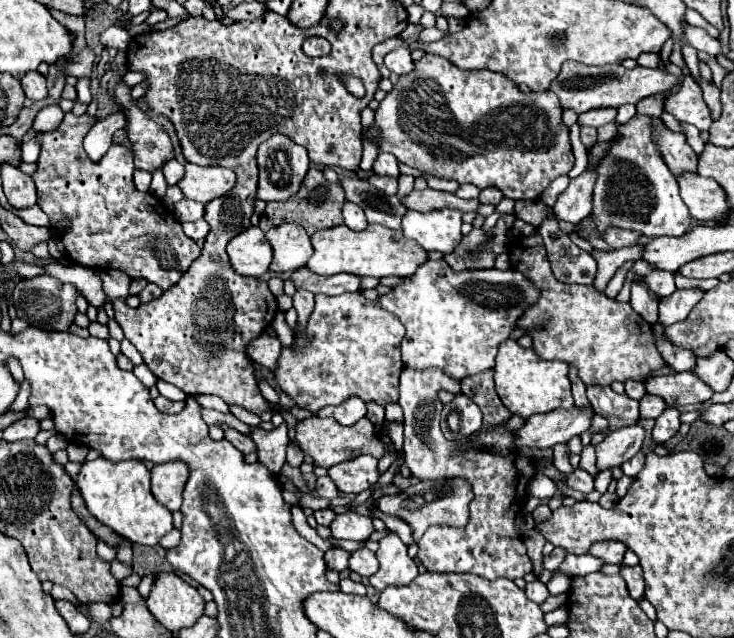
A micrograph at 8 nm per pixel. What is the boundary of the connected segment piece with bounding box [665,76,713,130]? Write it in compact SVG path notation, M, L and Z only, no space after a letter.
M685 76L681 90L667 98L665 108L679 122L693 124L699 130L709 130L709 126L713 122L711 110L709 110L709 106L705 104L705 100L701 96L701 88L691 76Z

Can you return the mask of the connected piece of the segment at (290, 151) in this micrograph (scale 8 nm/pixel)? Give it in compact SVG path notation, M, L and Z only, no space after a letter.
M273 134L269 140L265 140L259 146L257 164L259 164L257 198L263 202L283 202L283 200L291 198L291 194L299 192L299 186L301 186L311 162L309 162L307 150L303 150L303 146L291 142L283 134Z

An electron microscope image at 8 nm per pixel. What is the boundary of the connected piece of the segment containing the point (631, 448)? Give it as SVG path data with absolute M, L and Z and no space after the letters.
M639 424L609 432L605 440L595 446L597 470L601 472L613 466L621 466L639 452L641 444L643 444L643 428Z

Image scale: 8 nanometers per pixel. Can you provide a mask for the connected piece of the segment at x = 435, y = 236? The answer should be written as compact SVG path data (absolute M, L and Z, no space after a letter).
M409 210L403 216L403 236L415 240L423 250L437 250L441 254L451 254L459 246L461 234L461 212L459 210L433 210L415 212Z

